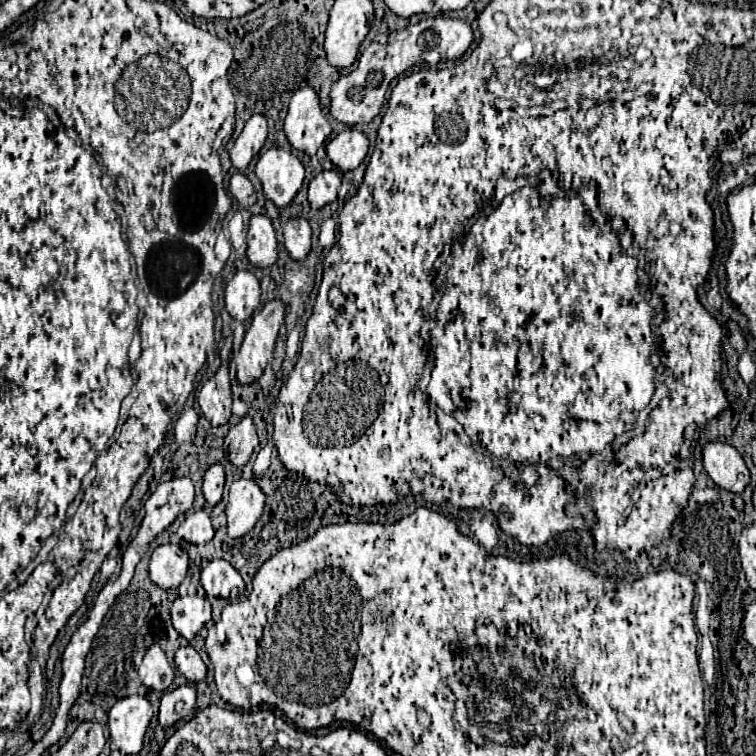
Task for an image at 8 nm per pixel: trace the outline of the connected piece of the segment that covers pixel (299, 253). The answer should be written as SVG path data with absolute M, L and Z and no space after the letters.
M295 217L283 225L283 245L289 251L291 259L303 261L311 249L311 227L307 219Z

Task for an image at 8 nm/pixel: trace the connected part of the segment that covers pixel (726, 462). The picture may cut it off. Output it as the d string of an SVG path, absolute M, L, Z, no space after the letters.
M709 443L703 449L703 465L709 477L725 491L741 493L749 485L749 469L733 445Z

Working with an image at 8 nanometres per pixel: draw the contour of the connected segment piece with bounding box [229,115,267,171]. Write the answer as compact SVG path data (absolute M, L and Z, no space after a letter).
M253 115L245 123L245 129L241 131L235 145L229 151L231 165L239 171L245 171L249 161L261 151L265 139L267 139L267 119L263 115Z

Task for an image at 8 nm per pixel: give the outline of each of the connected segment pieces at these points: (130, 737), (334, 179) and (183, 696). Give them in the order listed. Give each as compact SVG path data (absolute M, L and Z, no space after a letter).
M141 695L123 697L109 709L107 725L111 741L123 755L135 755L141 751L151 717L151 703Z
M335 169L323 171L309 183L309 203L311 209L321 209L323 205L337 199L337 189L341 187L341 177Z
M181 685L171 693L165 693L161 697L161 707L157 715L159 725L171 727L173 723L181 721L189 711L193 711L193 707L195 707L195 687Z

